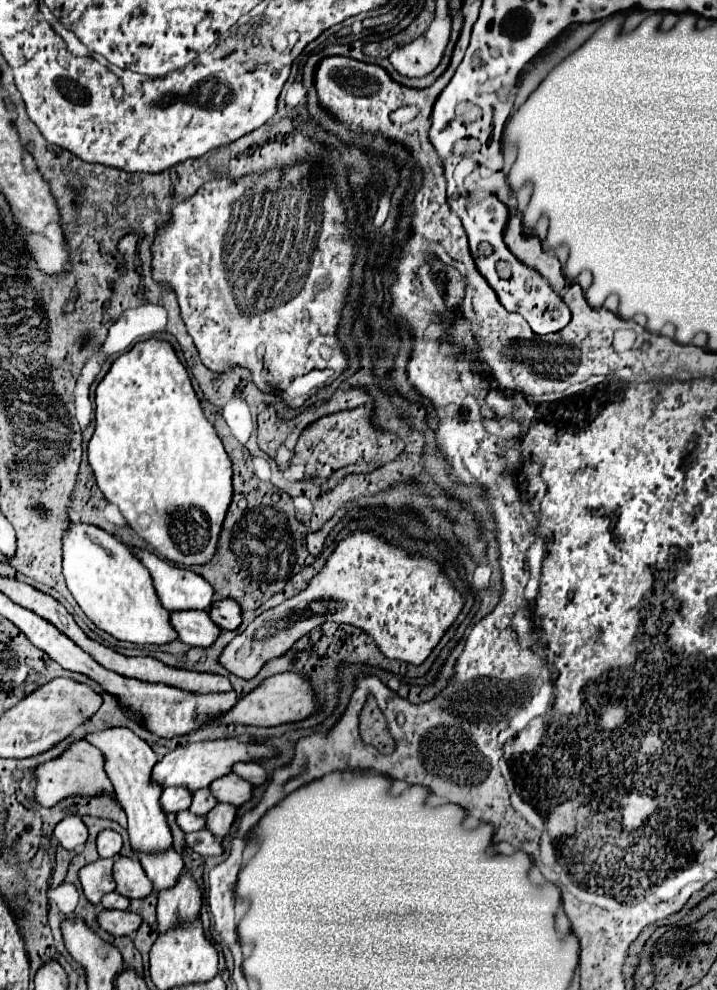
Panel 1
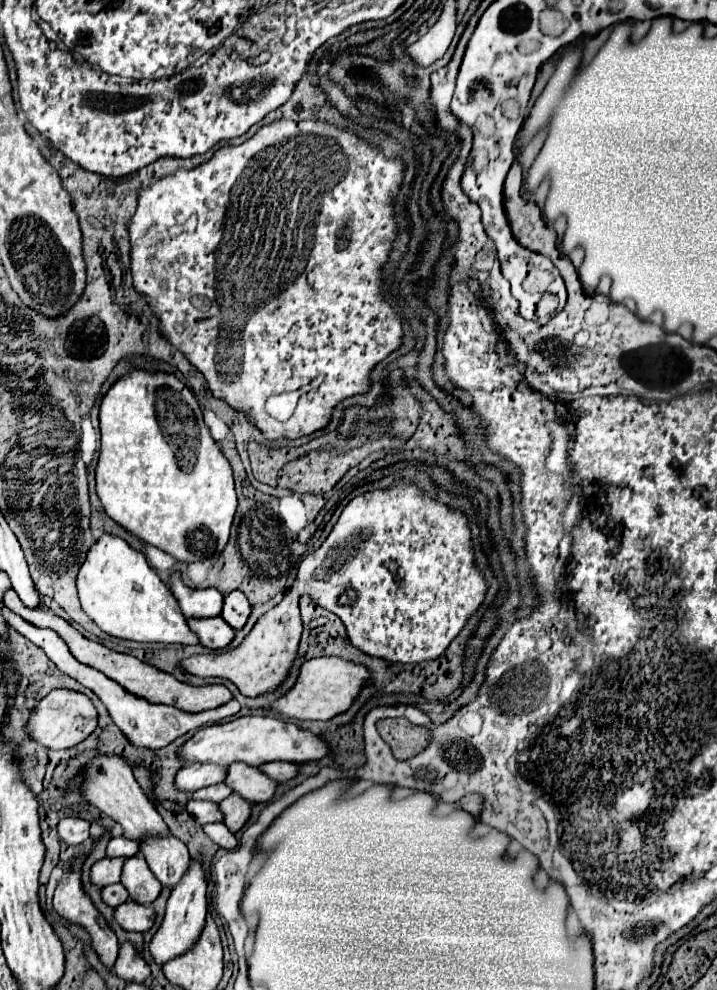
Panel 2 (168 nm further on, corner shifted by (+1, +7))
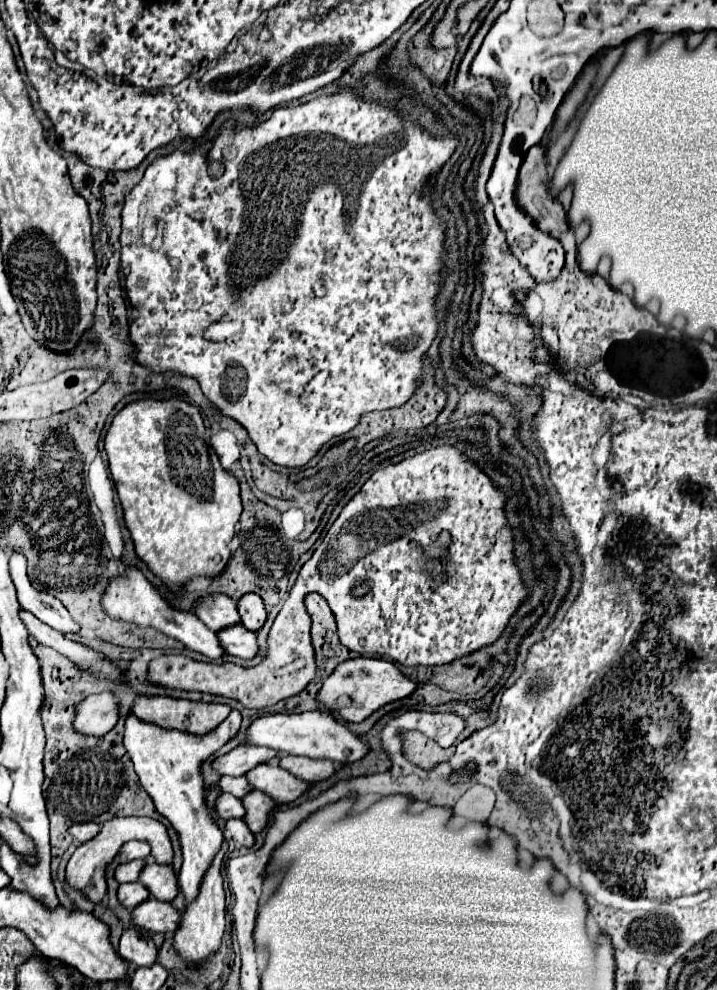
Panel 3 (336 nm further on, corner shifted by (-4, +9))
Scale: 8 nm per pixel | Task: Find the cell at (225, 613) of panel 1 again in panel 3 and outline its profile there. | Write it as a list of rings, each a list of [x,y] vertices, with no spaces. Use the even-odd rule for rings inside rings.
[[[243,594],[237,602],[237,610],[241,616],[241,624],[253,632],[257,632],[263,626],[265,616],[267,616],[259,594]]]

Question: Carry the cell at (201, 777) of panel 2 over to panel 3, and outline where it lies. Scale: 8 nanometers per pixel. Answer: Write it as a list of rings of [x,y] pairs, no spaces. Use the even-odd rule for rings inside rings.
[[[239,746],[235,750],[231,750],[229,754],[215,758],[211,762],[213,772],[217,772],[219,776],[243,776],[249,768],[263,764],[263,762],[271,762],[277,754],[269,752],[269,748],[249,748],[249,746]]]

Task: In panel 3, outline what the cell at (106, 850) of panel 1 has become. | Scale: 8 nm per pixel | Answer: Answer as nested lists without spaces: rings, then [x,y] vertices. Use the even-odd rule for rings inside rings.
[[[127,842],[127,844],[123,844],[119,854],[123,860],[137,860],[137,858],[147,858],[149,852],[151,852],[151,848],[145,842]]]

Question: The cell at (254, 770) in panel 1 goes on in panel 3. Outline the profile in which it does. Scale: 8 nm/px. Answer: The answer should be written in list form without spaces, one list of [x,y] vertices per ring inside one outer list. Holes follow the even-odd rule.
[[[281,756],[279,766],[305,782],[317,782],[335,772],[335,764],[331,760],[311,760],[303,756]]]

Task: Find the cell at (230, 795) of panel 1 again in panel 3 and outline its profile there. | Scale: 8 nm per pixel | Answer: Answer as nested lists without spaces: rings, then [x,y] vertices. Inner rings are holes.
[[[259,764],[251,768],[245,776],[255,790],[265,792],[279,804],[289,804],[297,800],[309,788],[307,782],[291,776],[279,766],[269,766],[269,764]]]

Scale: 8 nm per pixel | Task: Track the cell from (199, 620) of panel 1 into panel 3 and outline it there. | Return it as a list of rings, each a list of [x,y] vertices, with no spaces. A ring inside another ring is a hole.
[[[233,624],[225,630],[219,630],[217,638],[227,654],[233,654],[239,658],[253,658],[257,654],[255,632],[245,630],[241,624]]]

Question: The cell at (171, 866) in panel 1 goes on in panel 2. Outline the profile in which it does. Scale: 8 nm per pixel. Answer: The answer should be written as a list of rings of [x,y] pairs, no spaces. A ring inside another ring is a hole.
[[[104,754],[96,756],[84,768],[84,776],[86,776],[84,788],[82,788],[84,798],[88,798],[88,802],[98,810],[102,810],[104,814],[114,818],[122,826],[126,838],[138,842],[140,836],[146,836],[146,834],[168,834],[168,826],[164,824],[160,814],[154,810],[146,794],[140,790],[140,784],[136,782],[132,768],[126,766],[120,756],[104,756]]]

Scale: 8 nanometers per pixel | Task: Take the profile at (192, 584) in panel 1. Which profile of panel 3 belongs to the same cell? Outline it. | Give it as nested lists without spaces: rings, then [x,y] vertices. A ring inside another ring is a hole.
[[[207,594],[195,600],[193,614],[213,632],[239,622],[237,602],[225,594]]]

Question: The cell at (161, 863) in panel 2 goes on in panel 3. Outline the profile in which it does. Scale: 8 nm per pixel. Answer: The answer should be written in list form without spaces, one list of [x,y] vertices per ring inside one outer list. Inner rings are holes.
[[[131,816],[131,818],[113,818],[109,822],[103,824],[101,832],[81,844],[71,860],[67,862],[67,872],[65,872],[65,878],[67,878],[67,884],[73,888],[73,890],[79,890],[81,894],[85,894],[93,904],[101,904],[105,894],[107,894],[107,884],[105,884],[105,866],[115,858],[115,854],[119,852],[119,848],[127,842],[127,840],[141,840],[141,842],[147,842],[151,846],[151,856],[155,862],[159,864],[173,864],[173,844],[171,844],[171,836],[167,832],[167,828],[155,820],[155,818],[139,818],[139,816]]]

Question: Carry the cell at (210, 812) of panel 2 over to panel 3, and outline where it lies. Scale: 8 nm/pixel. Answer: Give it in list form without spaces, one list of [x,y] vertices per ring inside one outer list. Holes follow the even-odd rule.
[[[221,794],[215,800],[215,814],[221,820],[227,820],[227,818],[243,818],[245,808],[243,808],[243,804],[241,804],[239,798],[235,798],[231,794]]]

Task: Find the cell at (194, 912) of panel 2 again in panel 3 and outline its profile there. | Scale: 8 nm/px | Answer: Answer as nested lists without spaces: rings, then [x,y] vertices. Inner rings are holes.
[[[231,710],[231,714],[207,734],[181,732],[177,728],[161,728],[153,722],[139,720],[135,714],[125,718],[123,746],[135,764],[135,772],[141,786],[153,798],[155,808],[173,824],[179,834],[183,850],[183,866],[179,872],[179,886],[185,896],[185,908],[197,898],[205,872],[209,870],[213,858],[223,846],[223,832],[205,808],[205,788],[203,776],[199,774],[199,764],[217,752],[229,738],[237,734],[241,726],[241,712]]]

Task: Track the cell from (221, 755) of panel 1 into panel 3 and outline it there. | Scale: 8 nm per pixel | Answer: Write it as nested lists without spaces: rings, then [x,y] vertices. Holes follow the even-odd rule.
[[[303,712],[303,714],[271,714],[257,718],[245,732],[245,744],[249,746],[265,746],[275,750],[279,756],[295,754],[307,756],[313,760],[331,760],[339,764],[351,764],[365,756],[367,746],[361,742],[357,734],[339,724],[329,712]]]

